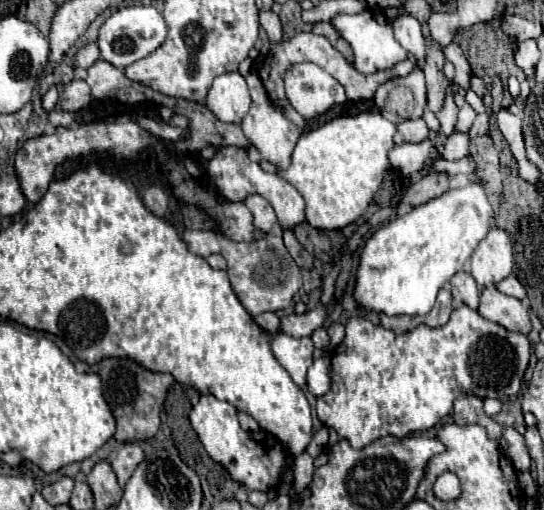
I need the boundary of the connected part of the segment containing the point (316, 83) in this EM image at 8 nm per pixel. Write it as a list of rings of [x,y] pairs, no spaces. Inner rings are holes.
[[[314,63],[290,67],[284,81],[290,105],[304,119],[322,115],[332,105],[342,105],[348,101],[344,87],[330,73]]]

